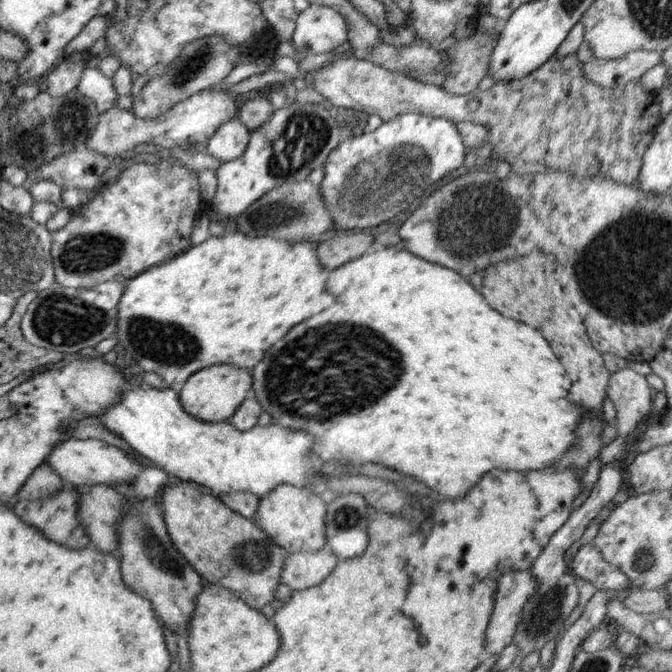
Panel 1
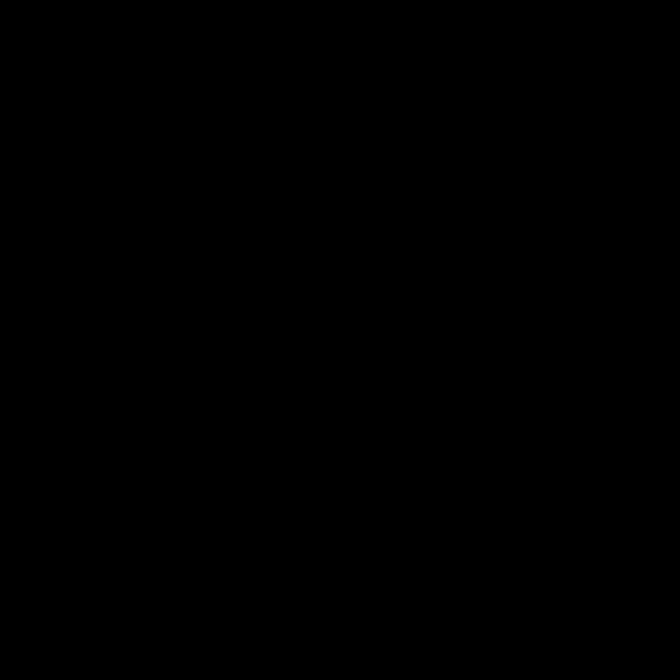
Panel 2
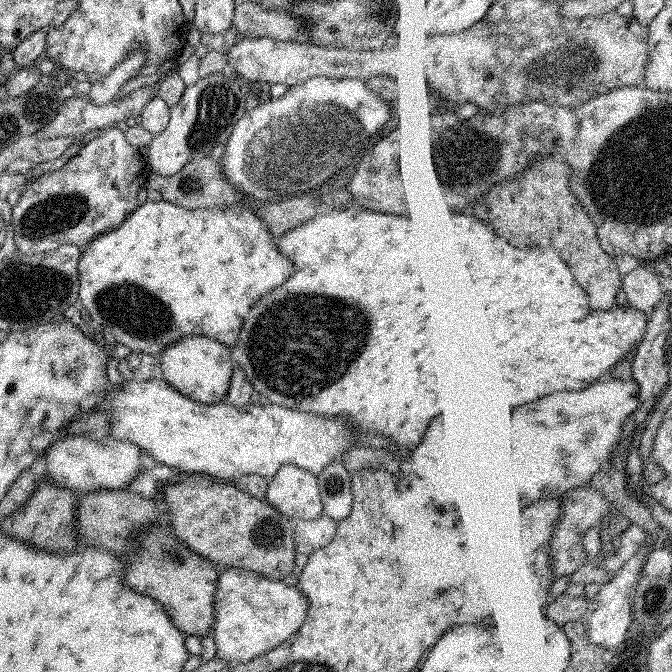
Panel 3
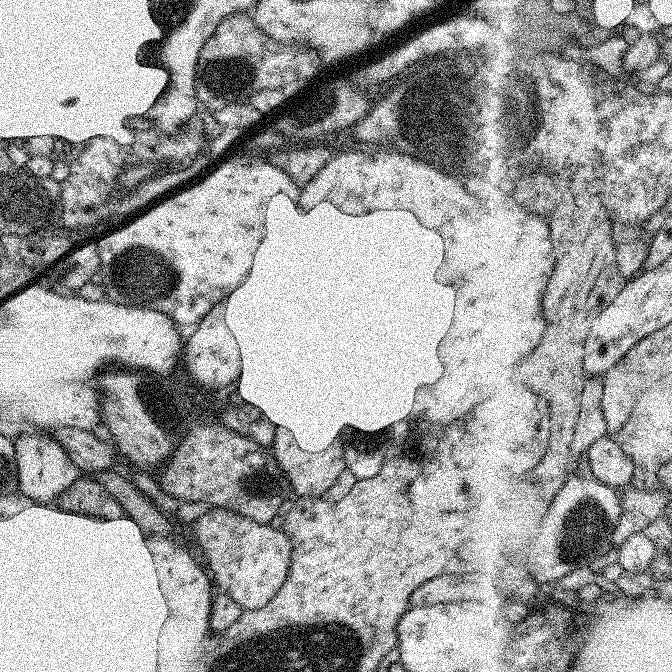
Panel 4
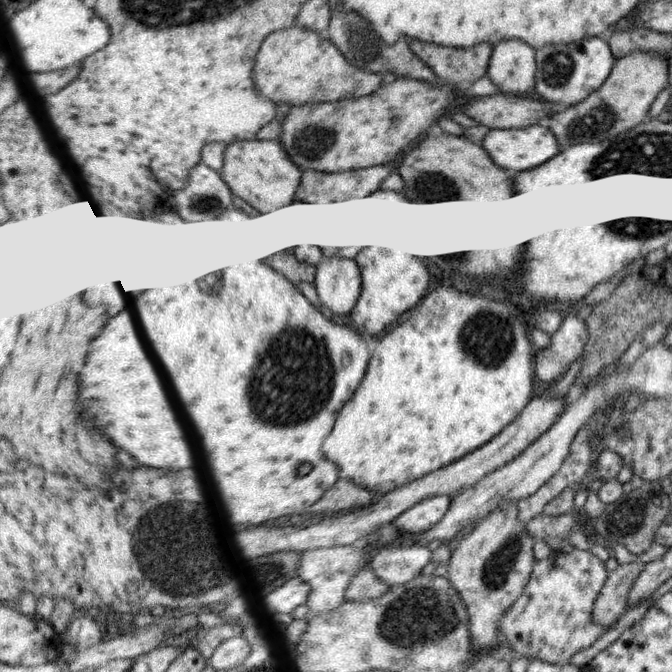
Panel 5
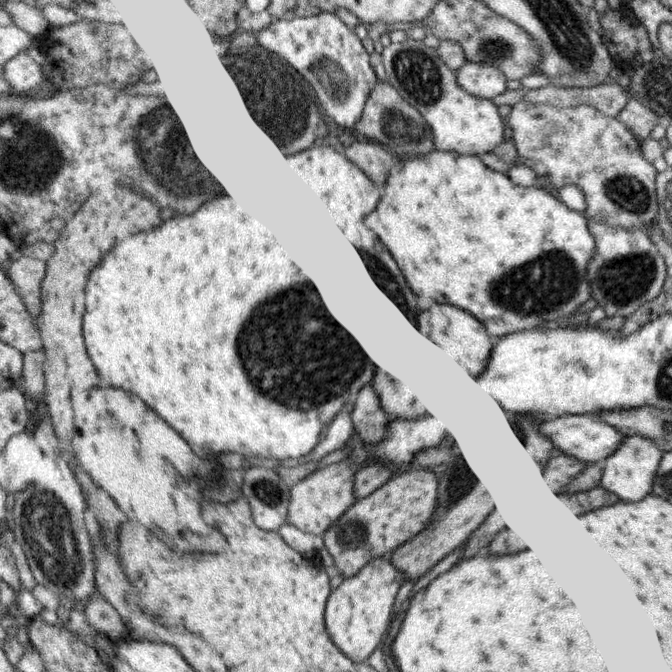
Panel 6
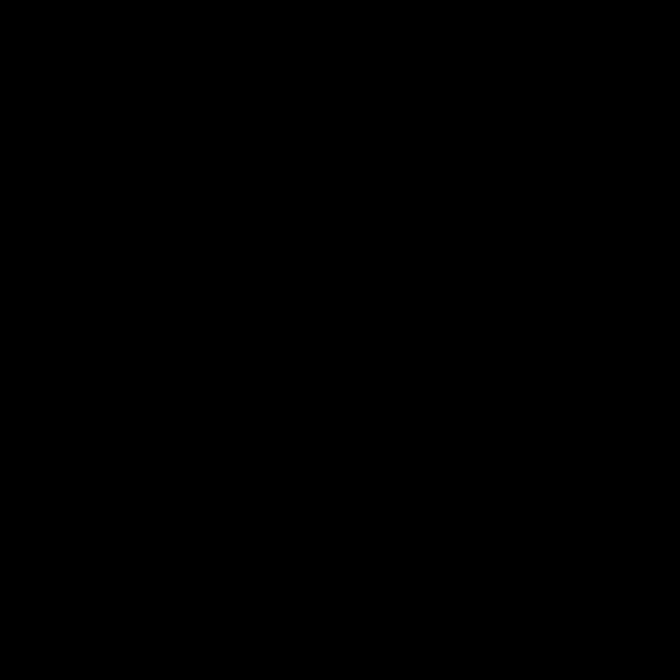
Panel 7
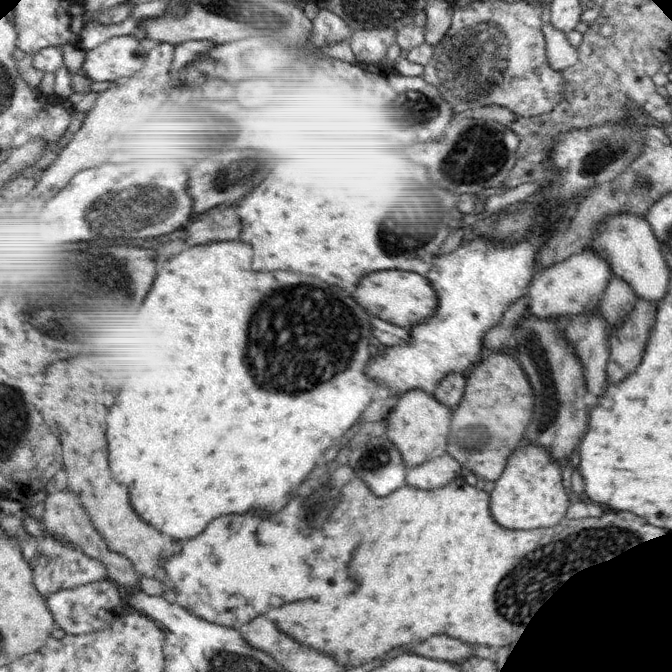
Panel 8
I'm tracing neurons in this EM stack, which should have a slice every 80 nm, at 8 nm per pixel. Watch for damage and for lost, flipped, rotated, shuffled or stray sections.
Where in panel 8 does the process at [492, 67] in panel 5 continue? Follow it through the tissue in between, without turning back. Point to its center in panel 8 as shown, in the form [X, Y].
[628, 246]

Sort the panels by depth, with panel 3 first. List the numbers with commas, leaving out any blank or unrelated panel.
3, 1, 8, 6, 4, 5

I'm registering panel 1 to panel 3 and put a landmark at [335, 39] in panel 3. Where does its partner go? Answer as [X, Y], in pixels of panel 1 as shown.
[435, 80]

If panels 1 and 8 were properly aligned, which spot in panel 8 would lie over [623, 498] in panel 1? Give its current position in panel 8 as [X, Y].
[124, 613]

